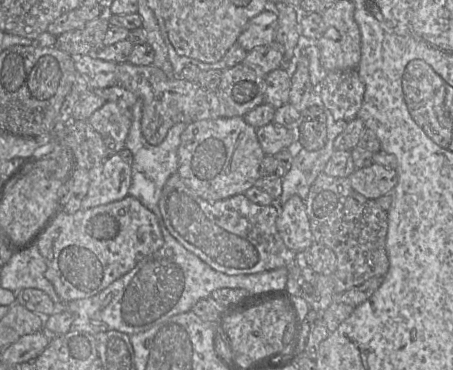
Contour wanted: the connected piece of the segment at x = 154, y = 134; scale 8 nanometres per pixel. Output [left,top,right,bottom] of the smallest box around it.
[117,62,222,146]

